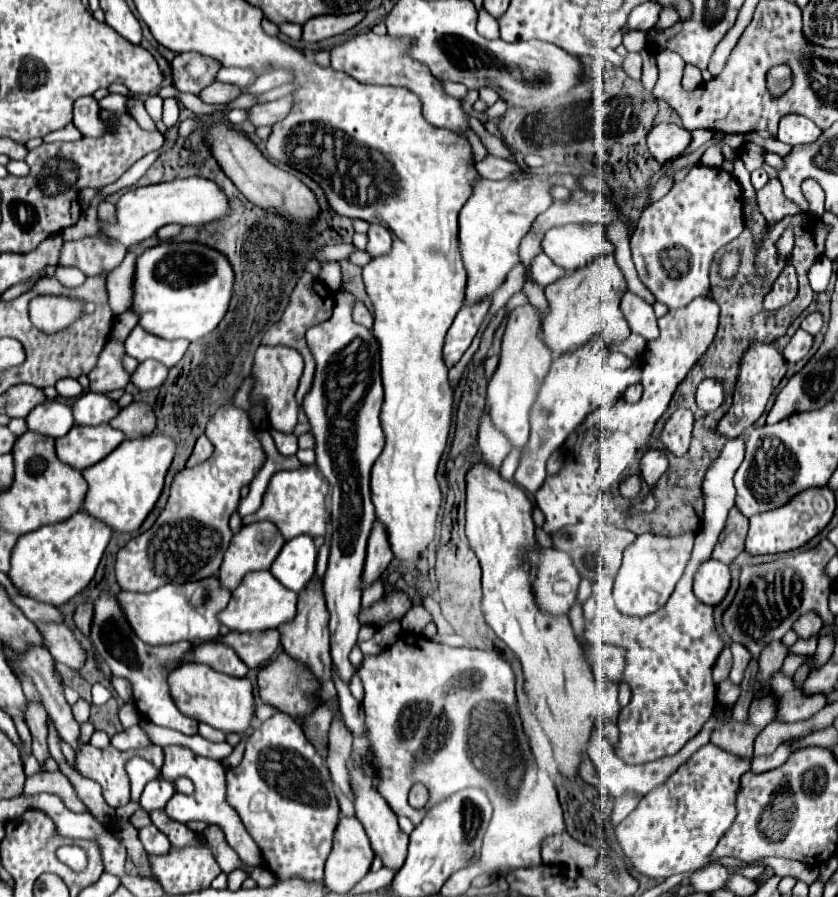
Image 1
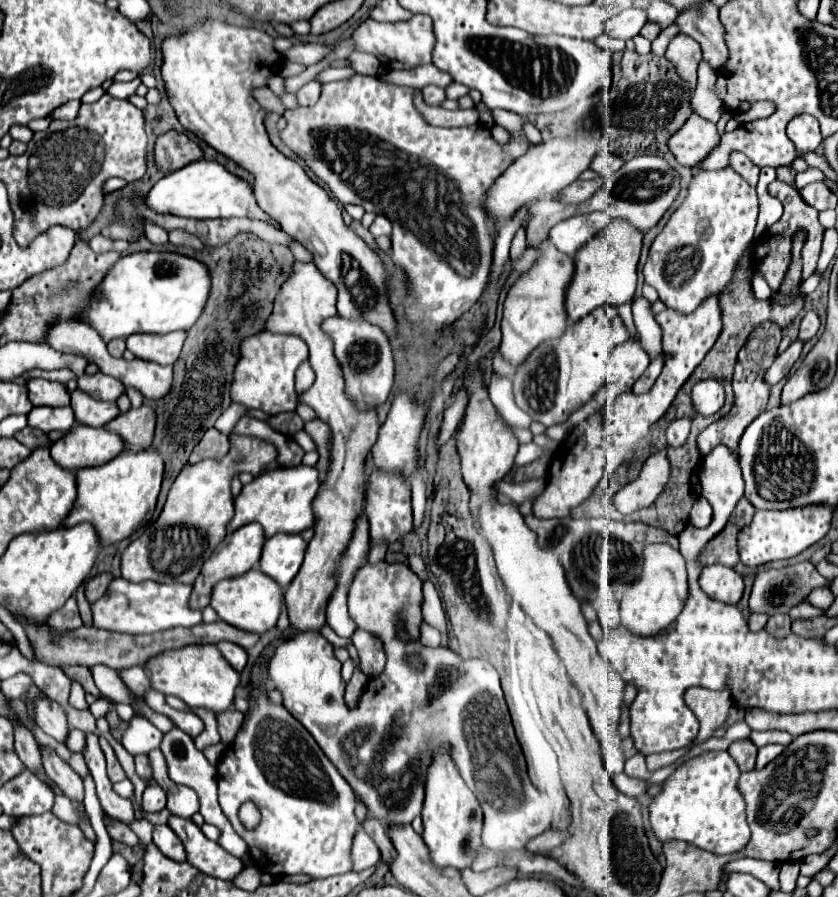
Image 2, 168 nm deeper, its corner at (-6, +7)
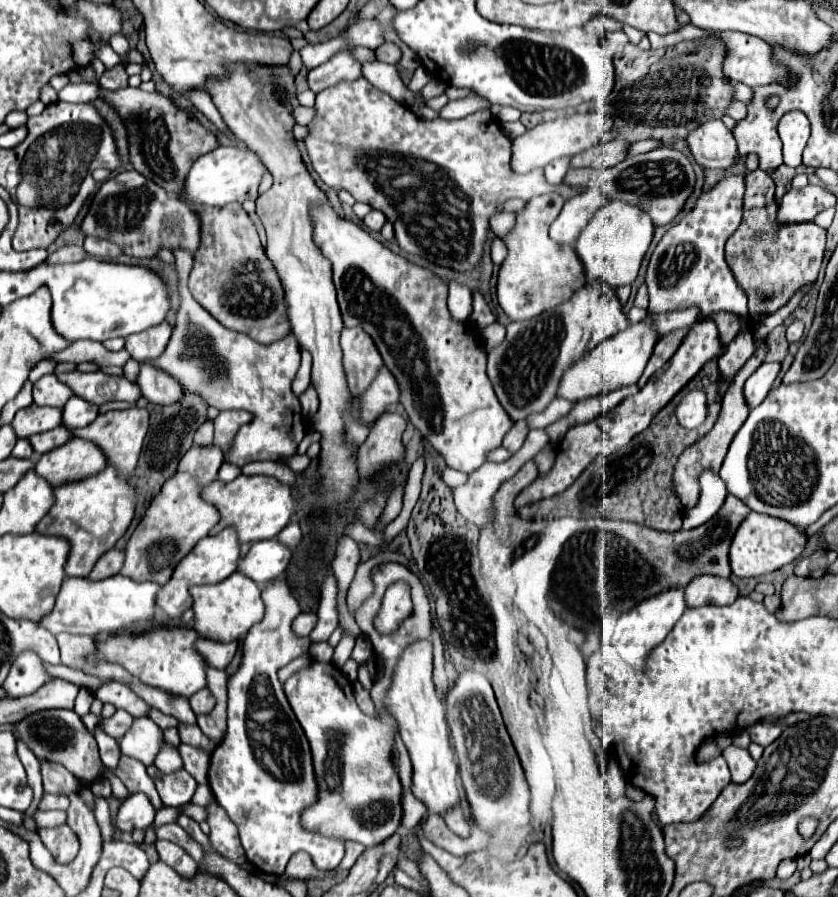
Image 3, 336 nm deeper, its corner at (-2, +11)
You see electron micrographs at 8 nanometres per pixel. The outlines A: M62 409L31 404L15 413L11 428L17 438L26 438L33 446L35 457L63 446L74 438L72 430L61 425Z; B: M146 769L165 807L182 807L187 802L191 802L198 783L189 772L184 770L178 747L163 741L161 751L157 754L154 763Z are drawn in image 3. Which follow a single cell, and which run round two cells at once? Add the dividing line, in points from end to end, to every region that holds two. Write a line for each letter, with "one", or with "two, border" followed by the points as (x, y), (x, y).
A: two, border (61, 425), (36, 433), (28, 439)
B: two, border (154, 762), (164, 772), (182, 768)

